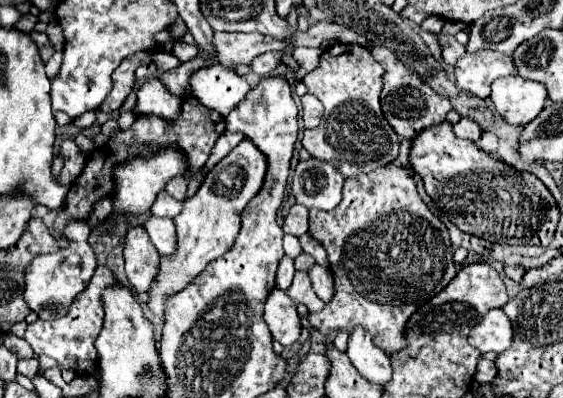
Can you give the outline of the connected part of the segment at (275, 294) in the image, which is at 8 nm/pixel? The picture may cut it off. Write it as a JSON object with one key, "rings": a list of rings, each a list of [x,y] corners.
{"rings":[[[273,288],[265,302],[265,314],[263,314],[273,340],[277,340],[281,346],[289,346],[297,342],[301,334],[301,320],[297,314],[297,304],[283,292]]]}

